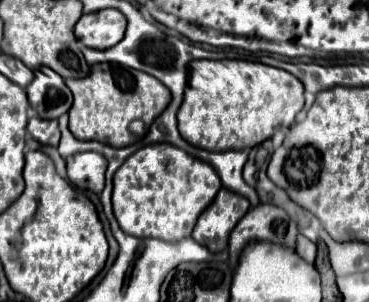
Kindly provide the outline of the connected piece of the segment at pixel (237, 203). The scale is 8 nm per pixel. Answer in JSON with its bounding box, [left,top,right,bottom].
[193,188,249,252]

